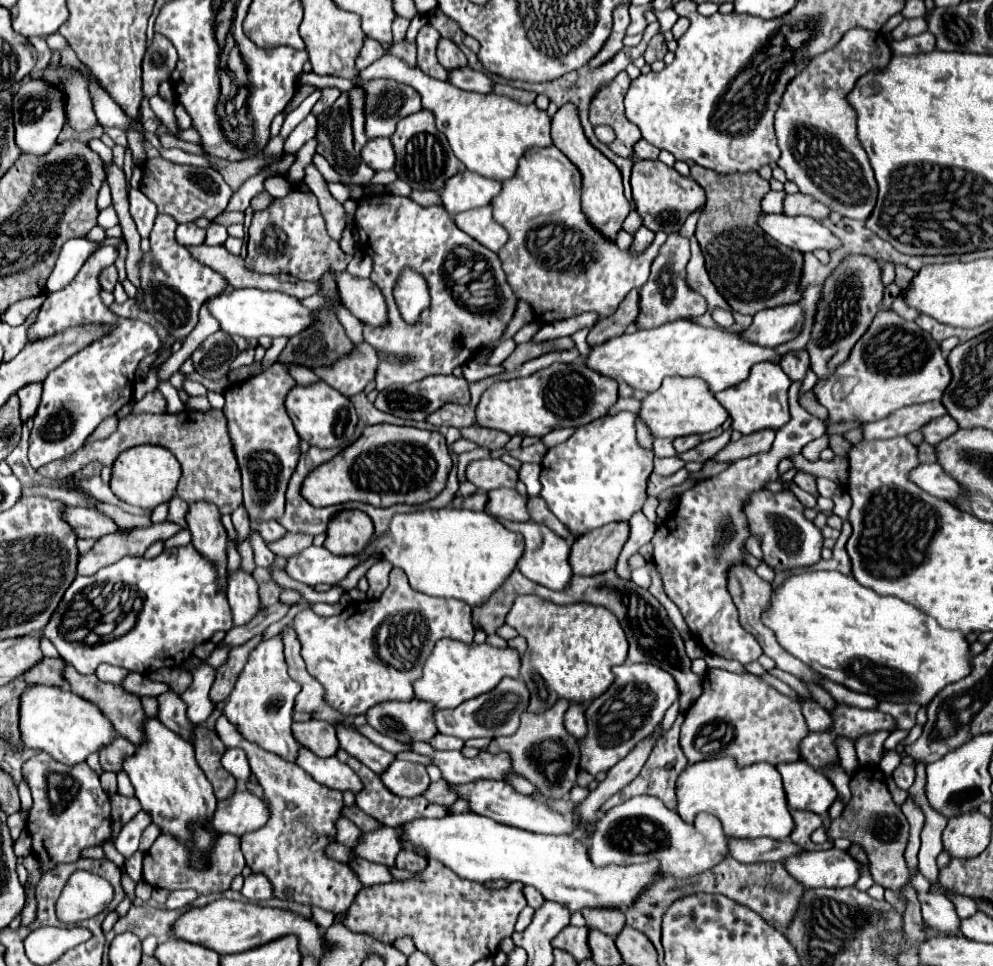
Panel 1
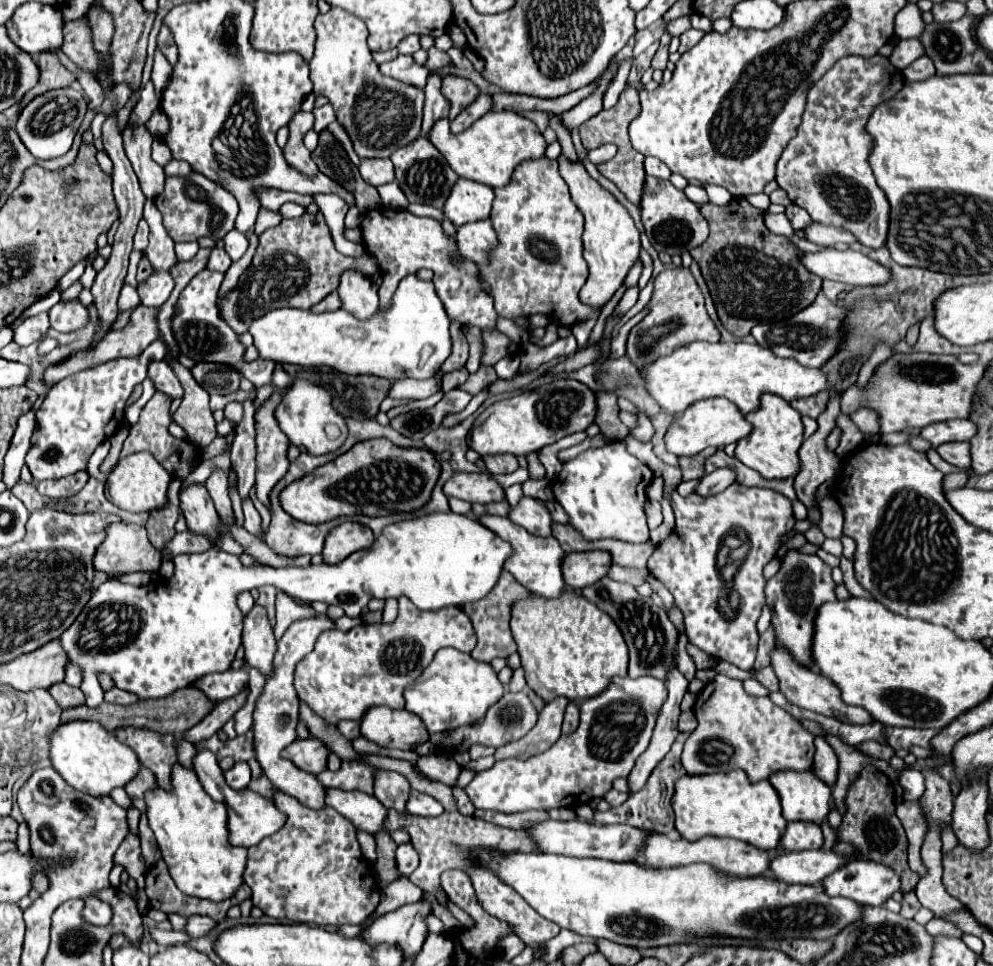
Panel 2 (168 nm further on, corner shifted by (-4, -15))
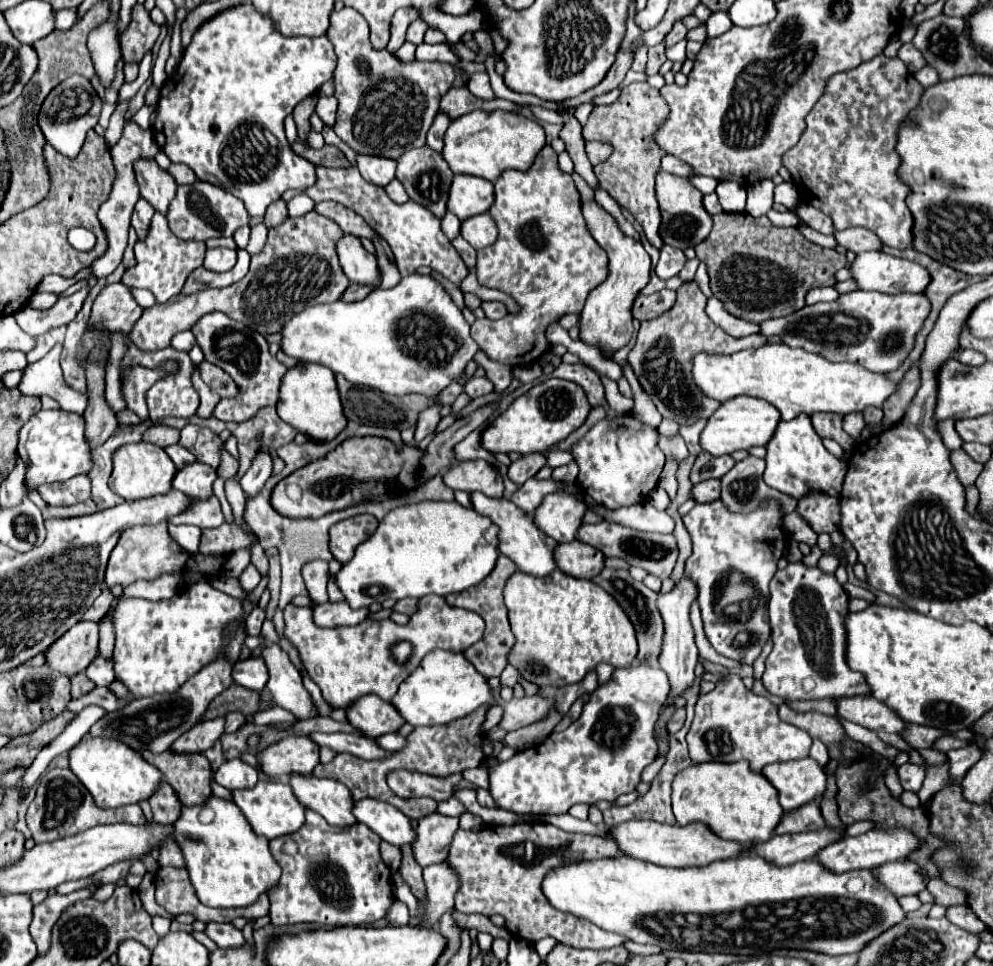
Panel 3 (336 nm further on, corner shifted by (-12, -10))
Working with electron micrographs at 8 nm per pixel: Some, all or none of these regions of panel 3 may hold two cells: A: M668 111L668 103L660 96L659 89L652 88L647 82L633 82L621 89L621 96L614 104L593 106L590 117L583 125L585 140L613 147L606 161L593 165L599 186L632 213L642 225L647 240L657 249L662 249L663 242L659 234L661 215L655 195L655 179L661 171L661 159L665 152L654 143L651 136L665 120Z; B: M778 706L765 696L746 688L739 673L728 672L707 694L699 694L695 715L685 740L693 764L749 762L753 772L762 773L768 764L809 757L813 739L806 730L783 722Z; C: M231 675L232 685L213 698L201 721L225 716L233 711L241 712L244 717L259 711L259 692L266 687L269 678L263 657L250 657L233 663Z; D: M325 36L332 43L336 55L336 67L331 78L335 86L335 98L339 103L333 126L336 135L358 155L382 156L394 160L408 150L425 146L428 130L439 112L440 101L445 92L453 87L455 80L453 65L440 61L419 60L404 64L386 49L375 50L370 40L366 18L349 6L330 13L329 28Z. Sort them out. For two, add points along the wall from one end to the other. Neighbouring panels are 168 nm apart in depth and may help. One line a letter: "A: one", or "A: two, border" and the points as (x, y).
A: one
B: one
C: two, border (232, 683), (248, 689), (254, 689), (258, 693)
D: one

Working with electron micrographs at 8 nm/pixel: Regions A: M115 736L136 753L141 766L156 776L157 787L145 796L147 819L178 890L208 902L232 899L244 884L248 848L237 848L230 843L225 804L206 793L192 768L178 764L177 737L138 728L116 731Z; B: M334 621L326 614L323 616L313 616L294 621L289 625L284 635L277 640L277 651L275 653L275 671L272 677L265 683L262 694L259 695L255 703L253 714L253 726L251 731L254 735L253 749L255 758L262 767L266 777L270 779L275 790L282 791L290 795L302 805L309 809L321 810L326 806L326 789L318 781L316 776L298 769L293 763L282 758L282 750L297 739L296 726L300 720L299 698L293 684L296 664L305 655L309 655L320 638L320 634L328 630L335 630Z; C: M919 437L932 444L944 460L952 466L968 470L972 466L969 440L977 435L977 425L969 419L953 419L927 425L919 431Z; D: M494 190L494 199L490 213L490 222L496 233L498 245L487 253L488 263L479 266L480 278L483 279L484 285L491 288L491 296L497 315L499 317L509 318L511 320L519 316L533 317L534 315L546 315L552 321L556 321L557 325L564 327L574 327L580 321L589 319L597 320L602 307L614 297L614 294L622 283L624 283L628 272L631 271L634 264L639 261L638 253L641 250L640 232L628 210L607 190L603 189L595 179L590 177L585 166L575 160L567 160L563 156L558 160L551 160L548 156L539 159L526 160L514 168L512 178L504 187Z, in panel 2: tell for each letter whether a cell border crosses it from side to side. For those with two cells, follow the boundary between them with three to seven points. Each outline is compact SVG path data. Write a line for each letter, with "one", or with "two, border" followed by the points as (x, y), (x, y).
A: two, border (177, 763), (172, 768), (170, 774), (172, 789), (165, 790), (157, 786)
B: one
C: two, border (968, 442), (943, 442), (935, 448)
D: two, border (558, 160), (559, 174), (583, 217), (582, 256), (588, 276), (578, 298), (599, 311)

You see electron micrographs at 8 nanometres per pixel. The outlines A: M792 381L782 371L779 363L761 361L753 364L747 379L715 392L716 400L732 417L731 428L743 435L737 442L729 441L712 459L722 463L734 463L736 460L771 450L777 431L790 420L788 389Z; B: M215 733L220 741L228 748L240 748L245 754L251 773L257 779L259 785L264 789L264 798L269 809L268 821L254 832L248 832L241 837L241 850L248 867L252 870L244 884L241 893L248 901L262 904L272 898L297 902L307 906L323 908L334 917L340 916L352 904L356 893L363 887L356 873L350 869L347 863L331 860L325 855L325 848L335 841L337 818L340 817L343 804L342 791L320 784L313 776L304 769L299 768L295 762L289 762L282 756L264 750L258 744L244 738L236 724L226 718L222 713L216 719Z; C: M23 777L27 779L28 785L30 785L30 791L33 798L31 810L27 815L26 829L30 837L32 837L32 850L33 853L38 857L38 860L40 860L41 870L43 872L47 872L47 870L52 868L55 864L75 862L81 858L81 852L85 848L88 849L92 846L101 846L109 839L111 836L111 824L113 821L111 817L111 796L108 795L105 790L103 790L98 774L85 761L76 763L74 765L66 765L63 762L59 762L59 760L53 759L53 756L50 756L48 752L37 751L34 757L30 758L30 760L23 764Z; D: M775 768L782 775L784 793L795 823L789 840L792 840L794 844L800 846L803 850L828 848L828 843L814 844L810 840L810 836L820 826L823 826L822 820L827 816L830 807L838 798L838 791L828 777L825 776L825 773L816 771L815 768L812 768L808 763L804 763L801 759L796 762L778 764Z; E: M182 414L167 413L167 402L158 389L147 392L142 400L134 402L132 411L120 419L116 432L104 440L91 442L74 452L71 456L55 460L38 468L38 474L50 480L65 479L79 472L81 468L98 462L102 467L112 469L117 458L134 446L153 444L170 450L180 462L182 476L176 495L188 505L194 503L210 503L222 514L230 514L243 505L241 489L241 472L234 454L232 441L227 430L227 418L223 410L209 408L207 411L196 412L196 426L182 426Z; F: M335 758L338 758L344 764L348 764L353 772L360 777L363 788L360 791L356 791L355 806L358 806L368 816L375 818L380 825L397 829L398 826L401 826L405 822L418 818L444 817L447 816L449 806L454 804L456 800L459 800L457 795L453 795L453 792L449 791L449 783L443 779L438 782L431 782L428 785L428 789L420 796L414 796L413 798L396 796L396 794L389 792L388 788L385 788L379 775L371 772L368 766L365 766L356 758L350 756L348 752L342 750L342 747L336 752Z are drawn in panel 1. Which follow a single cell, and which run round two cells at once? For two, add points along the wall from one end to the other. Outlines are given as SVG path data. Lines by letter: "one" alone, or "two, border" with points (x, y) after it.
A: two, border (776, 431), (765, 428), (743, 435)
B: two, border (252, 872), (260, 871), (267, 878), (273, 887), (275, 896)
C: one
D: two, border (791, 809), (814, 811), (823, 817)
E: two, border (130, 413), (148, 413), (166, 413)
F: two, border (421, 795), (431, 802), (448, 807)

